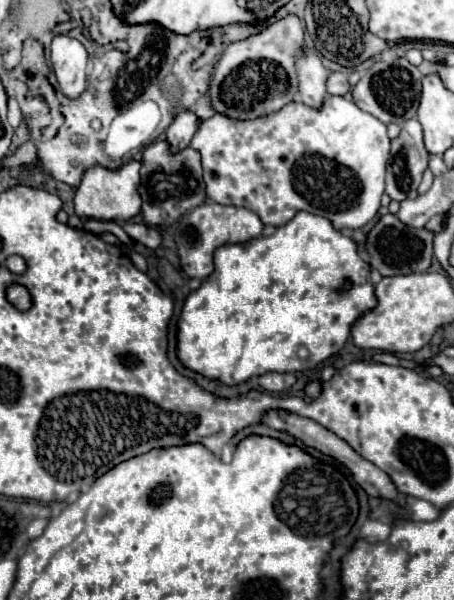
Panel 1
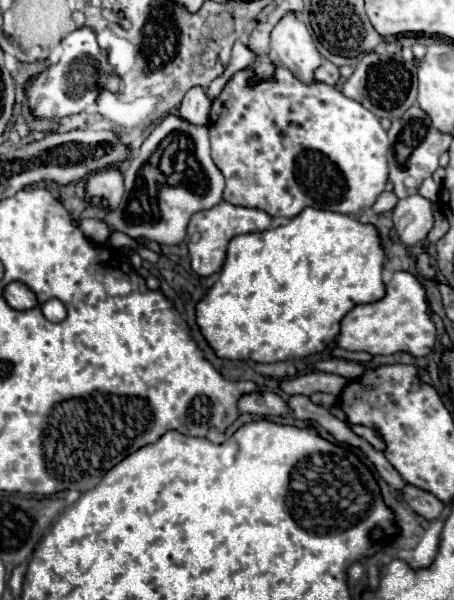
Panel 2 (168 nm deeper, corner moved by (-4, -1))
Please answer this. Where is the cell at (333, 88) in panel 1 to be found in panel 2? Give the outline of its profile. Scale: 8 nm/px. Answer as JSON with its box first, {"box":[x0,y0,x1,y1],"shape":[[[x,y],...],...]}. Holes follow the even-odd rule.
{"box":[315,60,339,86],"shape":[[[325,60],[325,62],[315,70],[315,80],[335,86],[335,84],[337,84],[337,80],[339,80],[339,68],[337,68],[333,62]]]}

